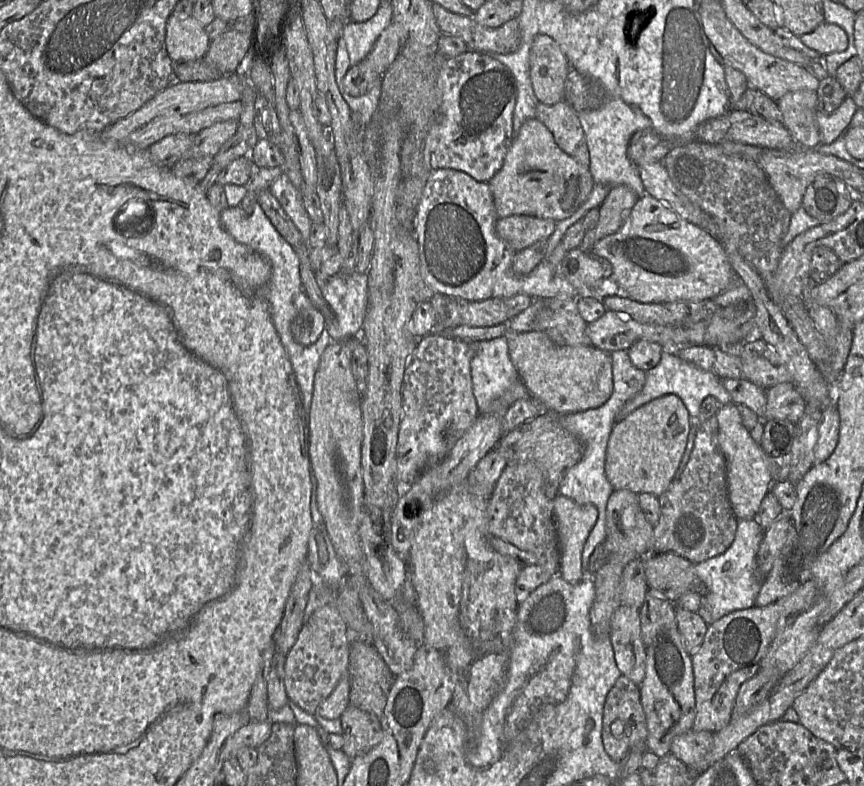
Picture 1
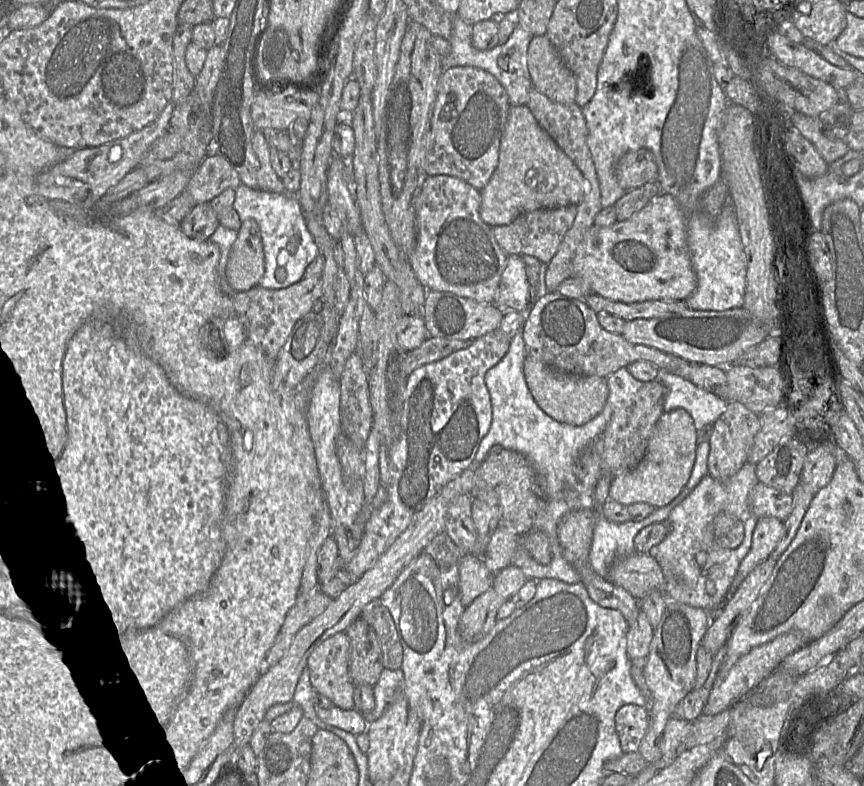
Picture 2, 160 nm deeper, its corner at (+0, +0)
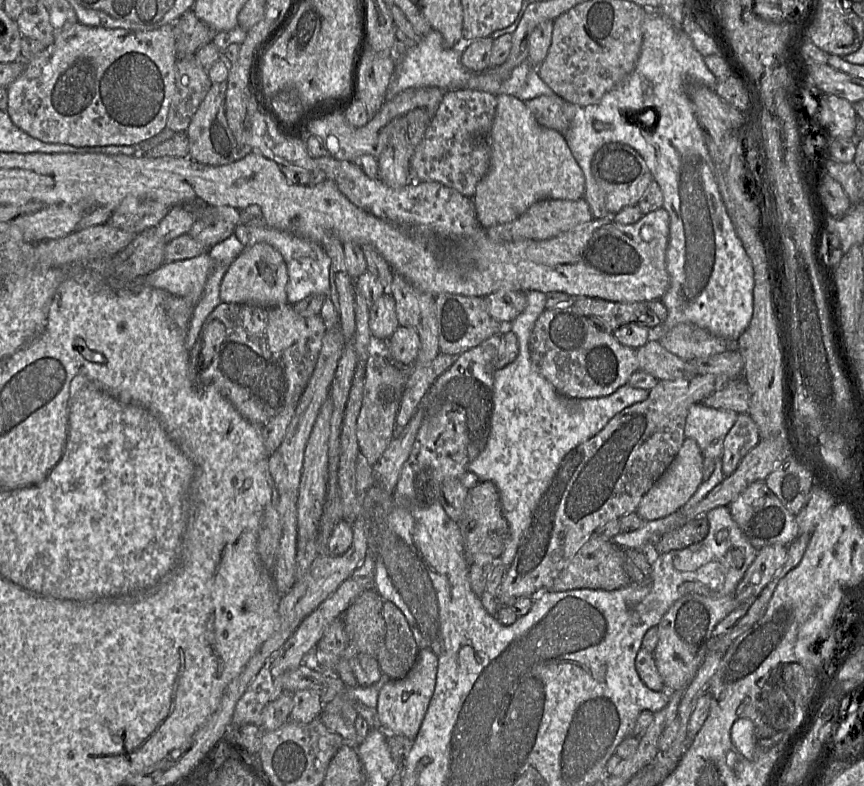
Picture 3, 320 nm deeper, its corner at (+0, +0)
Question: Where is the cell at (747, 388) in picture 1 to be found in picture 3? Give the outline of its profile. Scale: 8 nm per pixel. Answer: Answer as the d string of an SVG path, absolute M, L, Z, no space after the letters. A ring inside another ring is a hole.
M649 340L637 349L639 370L643 370L658 381L693 378L696 370L693 365L667 351L659 341Z

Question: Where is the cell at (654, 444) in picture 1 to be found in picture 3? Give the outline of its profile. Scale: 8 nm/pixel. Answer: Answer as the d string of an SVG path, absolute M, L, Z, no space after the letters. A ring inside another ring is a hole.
M685 438L684 442L662 476L643 496L638 508L638 515L645 521L666 517L684 506L703 482L703 455L695 440Z

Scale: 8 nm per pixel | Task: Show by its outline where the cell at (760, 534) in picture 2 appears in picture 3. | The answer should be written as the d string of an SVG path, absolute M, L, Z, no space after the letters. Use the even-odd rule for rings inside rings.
M781 544L768 545L757 551L755 560L746 570L734 591L739 607L715 626L712 637L724 635L745 616L748 606L782 568L786 558L787 546Z

